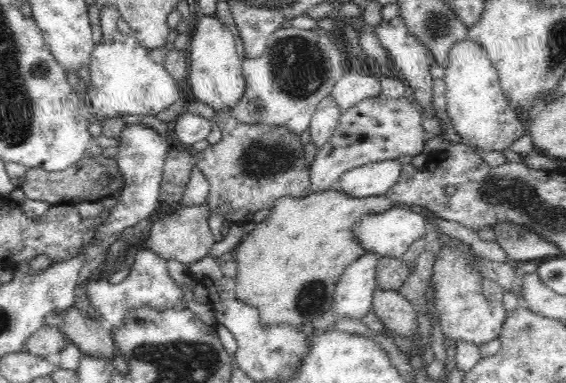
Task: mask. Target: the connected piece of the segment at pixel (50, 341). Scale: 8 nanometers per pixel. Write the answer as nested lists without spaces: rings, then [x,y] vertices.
[[[42,324],[38,331],[34,331],[27,339],[25,350],[28,354],[42,358],[57,358],[64,349],[68,337],[64,336],[58,328],[50,324]]]

